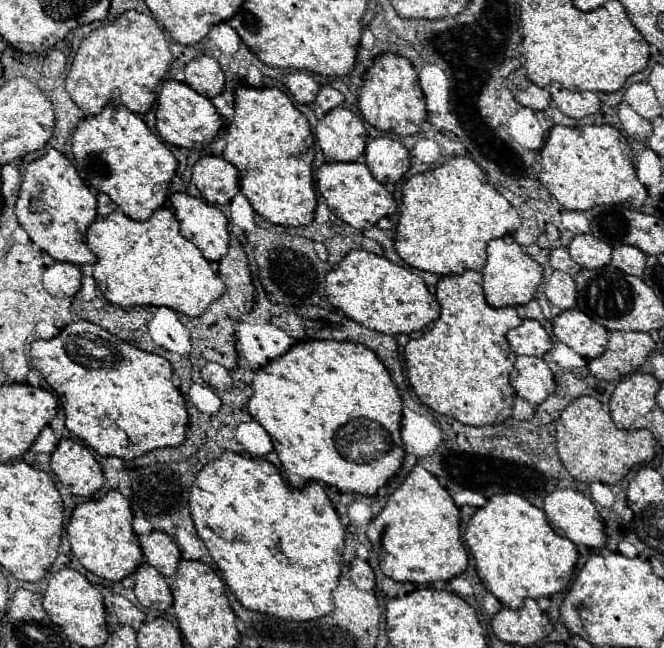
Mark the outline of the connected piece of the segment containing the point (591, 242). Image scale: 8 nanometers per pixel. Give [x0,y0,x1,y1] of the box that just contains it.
[568,234,612,268]

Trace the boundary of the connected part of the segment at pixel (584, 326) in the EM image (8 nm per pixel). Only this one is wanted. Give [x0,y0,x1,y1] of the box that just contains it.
[554,308,608,360]

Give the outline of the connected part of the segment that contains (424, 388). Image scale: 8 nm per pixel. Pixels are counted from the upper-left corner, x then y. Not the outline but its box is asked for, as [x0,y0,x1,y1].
[404,272,520,424]

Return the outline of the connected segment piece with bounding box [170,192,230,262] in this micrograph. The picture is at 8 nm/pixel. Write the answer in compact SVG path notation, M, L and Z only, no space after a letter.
M186 192L174 194L174 216L180 224L180 232L200 248L206 260L222 260L228 252L228 218L206 200L198 200Z

